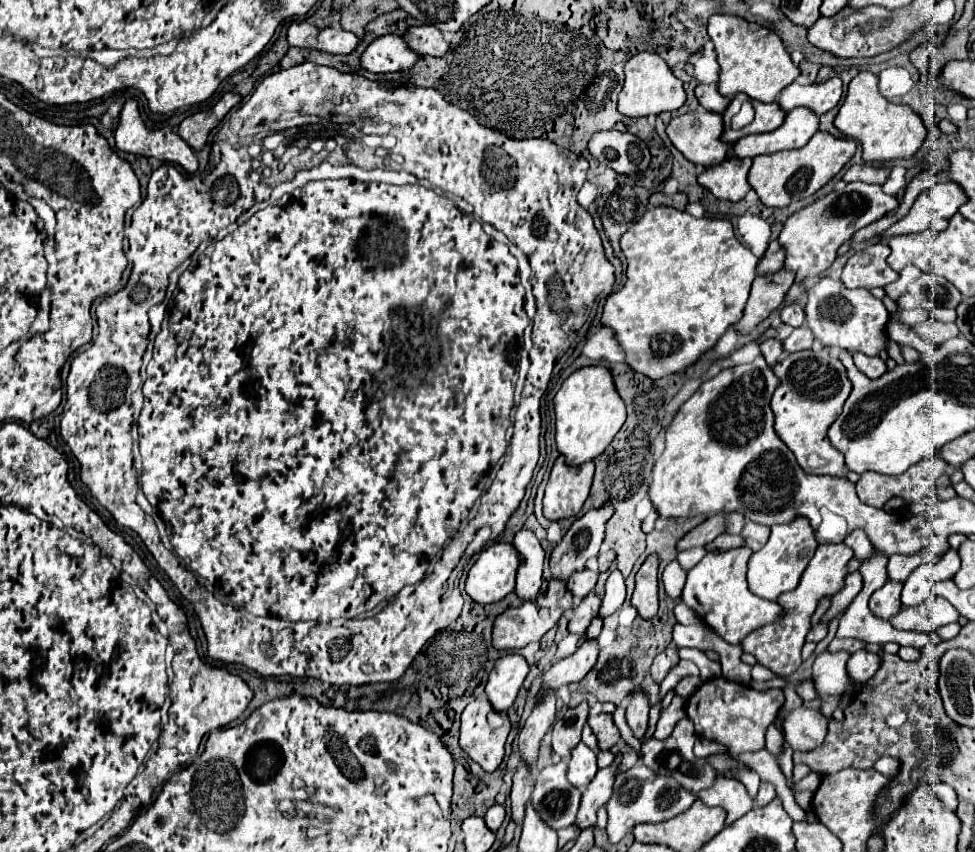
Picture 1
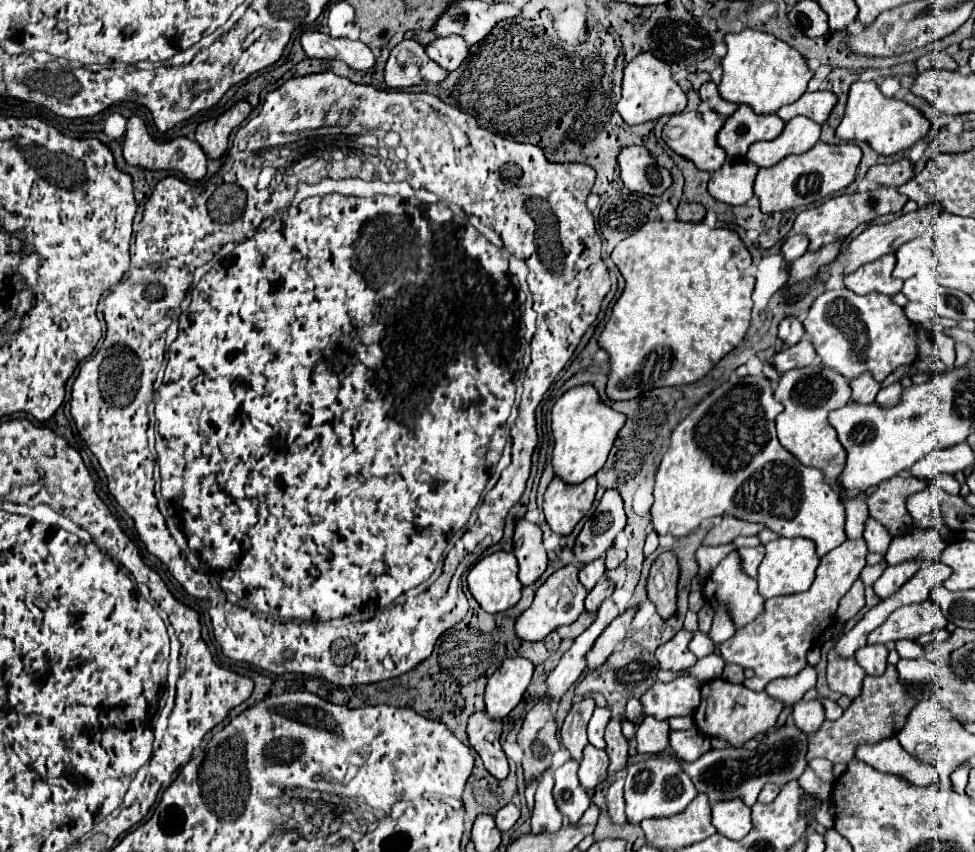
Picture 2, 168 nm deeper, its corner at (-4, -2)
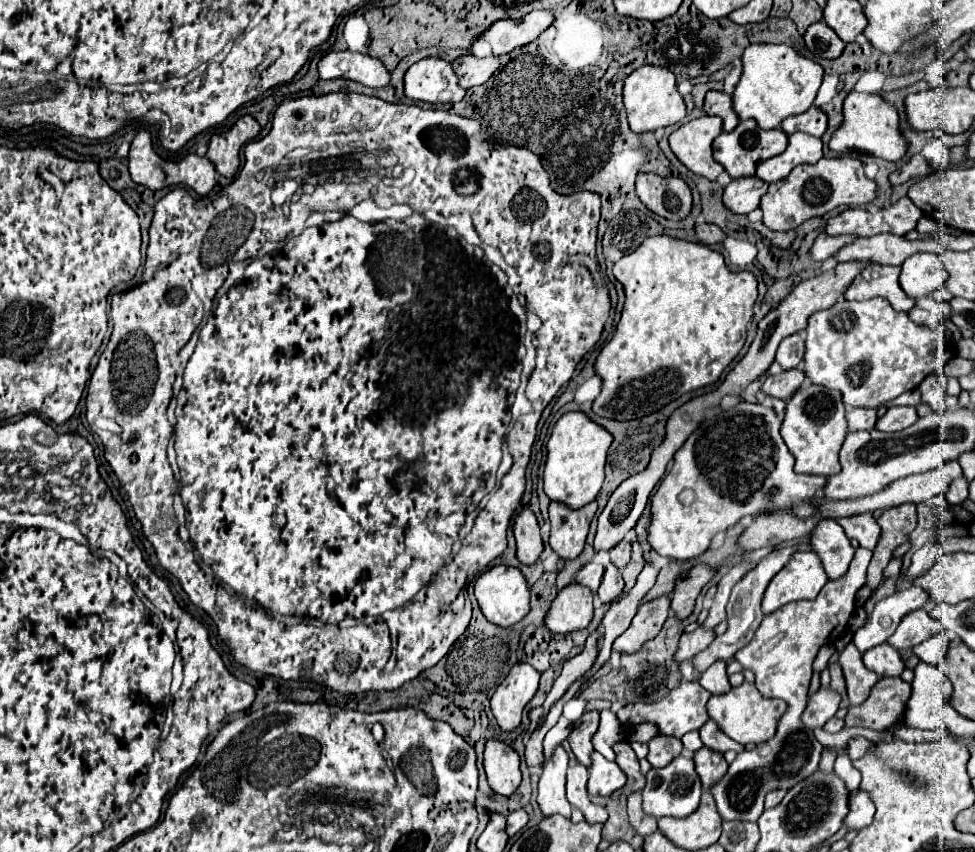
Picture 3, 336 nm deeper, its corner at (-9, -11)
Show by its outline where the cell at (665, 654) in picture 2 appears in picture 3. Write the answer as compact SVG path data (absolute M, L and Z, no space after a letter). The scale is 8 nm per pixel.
M698 626L694 632L690 634L682 634L680 638L680 646L678 646L678 652L676 652L676 660L682 662L682 660L690 660L694 658L700 650L704 650L712 640L716 638L714 630L706 630L704 626Z

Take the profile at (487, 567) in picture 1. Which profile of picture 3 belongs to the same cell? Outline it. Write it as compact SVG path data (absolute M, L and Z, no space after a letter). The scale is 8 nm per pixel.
M494 566L478 576L474 584L474 596L482 614L498 626L514 626L530 612L530 590L524 574L512 566Z

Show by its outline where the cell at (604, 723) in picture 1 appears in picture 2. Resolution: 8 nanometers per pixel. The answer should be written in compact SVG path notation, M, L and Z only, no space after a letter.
M613 717L609 719L607 727L605 727L605 753L609 755L609 773L615 773L619 769L625 769L625 761L627 761L627 739L621 733L621 725L619 719Z

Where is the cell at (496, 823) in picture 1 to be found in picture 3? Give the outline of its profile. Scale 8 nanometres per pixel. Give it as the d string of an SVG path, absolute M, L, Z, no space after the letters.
M514 810L510 816L508 816L508 824L506 824L506 832L508 836L514 836L520 828L524 828L528 822L528 814L526 810Z

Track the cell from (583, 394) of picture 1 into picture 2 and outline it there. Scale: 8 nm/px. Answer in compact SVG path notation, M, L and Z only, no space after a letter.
M591 383L571 387L551 411L551 429L555 437L553 447L553 467L555 475L565 479L565 483L581 483L587 477L595 475L607 461L607 455L625 425L625 415L619 415L607 407L597 389Z

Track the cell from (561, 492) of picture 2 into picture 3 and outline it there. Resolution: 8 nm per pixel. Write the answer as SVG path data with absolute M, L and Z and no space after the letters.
M550 502L550 548L562 560L574 560L580 556L586 544L590 522L596 514L596 502L586 504L580 510L566 508L564 504Z

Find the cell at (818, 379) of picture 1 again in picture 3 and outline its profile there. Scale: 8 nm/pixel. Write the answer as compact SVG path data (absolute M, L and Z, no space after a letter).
M806 384L796 390L796 394L786 402L786 416L780 428L780 434L796 458L794 470L800 474L820 474L832 476L840 472L838 452L846 436L846 418L842 394L824 386Z

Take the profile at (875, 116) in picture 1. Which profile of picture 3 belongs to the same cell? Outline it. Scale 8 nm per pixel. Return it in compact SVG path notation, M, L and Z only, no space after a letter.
M856 90L848 92L842 108L844 120L838 126L838 130L830 138L830 150L832 152L848 152L848 150L858 150L872 154L876 158L888 160L888 162L898 162L906 154L906 140L902 138L898 130L898 114L892 104L888 104L882 96L878 94L860 94Z

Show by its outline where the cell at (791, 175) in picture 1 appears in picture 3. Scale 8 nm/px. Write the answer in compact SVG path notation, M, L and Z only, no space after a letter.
M852 156L820 158L816 164L796 166L788 178L770 184L762 196L760 210L764 212L764 224L770 230L788 232L800 226L804 220L824 216L838 206L862 206L878 198L878 184L864 176L862 162Z

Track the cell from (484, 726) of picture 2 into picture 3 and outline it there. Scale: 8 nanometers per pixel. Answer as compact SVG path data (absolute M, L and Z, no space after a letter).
M488 740L484 750L484 770L490 782L490 788L496 794L510 796L522 780L520 774L520 756L516 750L504 742Z

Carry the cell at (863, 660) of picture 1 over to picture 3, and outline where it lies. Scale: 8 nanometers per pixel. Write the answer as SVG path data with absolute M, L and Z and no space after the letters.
M880 644L864 652L864 664L880 676L900 676L904 670L900 652L890 644Z

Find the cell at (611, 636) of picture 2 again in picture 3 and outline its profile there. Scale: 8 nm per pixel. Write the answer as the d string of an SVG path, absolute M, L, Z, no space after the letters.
M660 596L640 604L630 628L616 638L614 652L636 652L646 640L652 640L662 630L670 614L670 598Z

